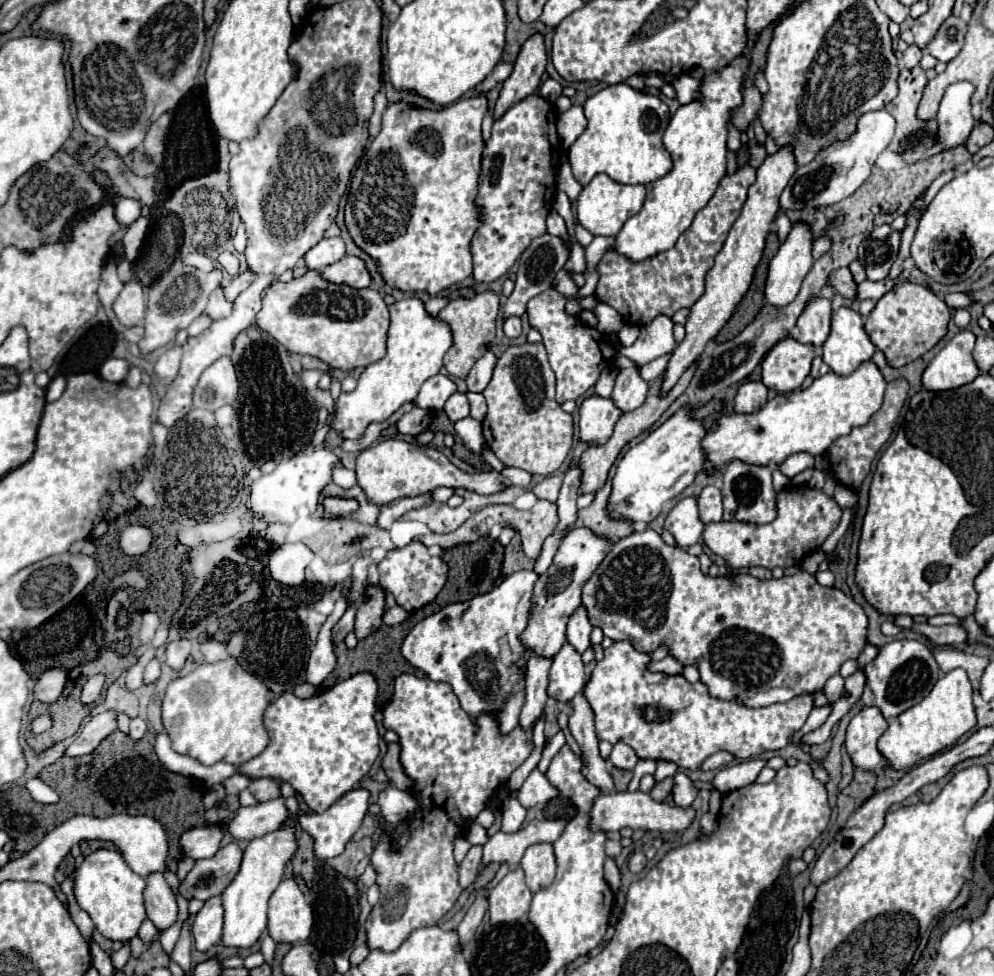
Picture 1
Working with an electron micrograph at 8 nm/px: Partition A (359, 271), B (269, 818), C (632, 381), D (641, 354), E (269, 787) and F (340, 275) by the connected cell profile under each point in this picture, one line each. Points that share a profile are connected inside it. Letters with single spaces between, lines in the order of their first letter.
A F
B
C
D
E

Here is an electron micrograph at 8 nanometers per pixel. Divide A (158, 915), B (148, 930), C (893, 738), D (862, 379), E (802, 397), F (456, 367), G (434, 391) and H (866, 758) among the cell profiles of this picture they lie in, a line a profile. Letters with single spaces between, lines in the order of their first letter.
A
B
C
D E
F
G
H

